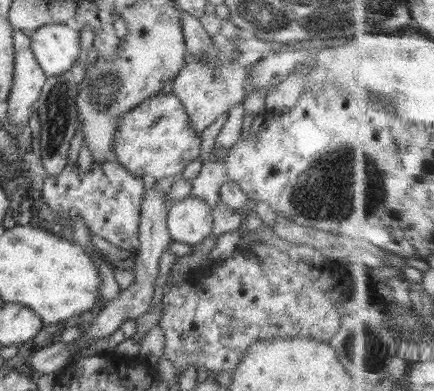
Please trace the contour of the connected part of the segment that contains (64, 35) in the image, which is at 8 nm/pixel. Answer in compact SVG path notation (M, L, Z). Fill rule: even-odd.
M50 23L29 33L34 58L46 75L57 75L76 66L80 34L62 23Z

